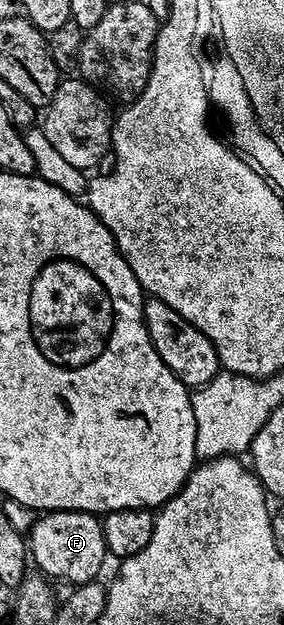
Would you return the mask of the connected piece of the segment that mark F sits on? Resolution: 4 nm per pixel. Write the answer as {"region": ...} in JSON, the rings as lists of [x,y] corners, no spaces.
{"region":[[[47,511],[36,516],[33,528],[27,531],[27,551],[40,574],[50,580],[66,579],[69,585],[80,585],[82,583],[92,583],[98,578],[101,566],[107,560],[105,549],[105,538],[101,528],[101,519],[96,514],[88,511]]]}

